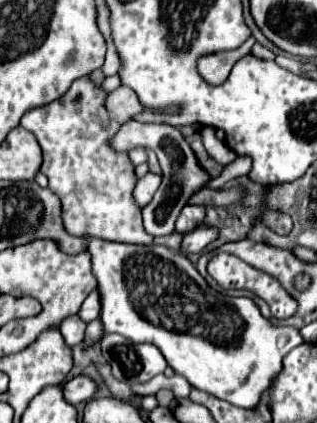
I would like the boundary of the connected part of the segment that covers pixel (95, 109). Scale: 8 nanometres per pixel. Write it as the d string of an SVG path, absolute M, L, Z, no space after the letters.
M77 79L67 95L61 99L55 99L43 107L35 107L35 111L27 111L21 117L21 125L31 131L41 147L43 163L41 173L49 179L49 189L61 199L61 219L63 227L69 235L99 237L109 239L117 243L135 243L135 245L149 245L153 241L151 235L143 231L141 223L141 209L135 205L133 199L133 187L137 183L137 177L133 173L133 165L127 157L127 153L113 153L111 147L107 147L109 135L113 135L119 129L119 123L113 123L107 119L107 113L103 111L103 99L107 97L105 91L101 91L97 85L91 83L91 79Z

